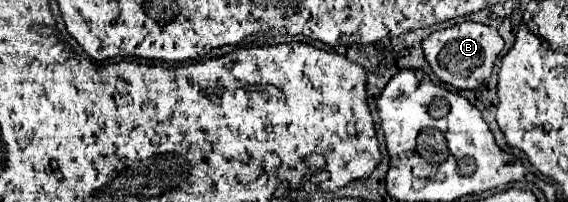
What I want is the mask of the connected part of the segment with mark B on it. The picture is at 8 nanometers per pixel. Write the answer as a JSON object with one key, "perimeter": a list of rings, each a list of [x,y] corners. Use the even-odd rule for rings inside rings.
{"perimeter":[[[461,22],[451,28],[437,30],[423,40],[423,52],[437,78],[457,90],[483,88],[491,78],[495,60],[501,50],[503,50],[503,38],[499,36],[499,32],[491,26],[475,22]]]}

